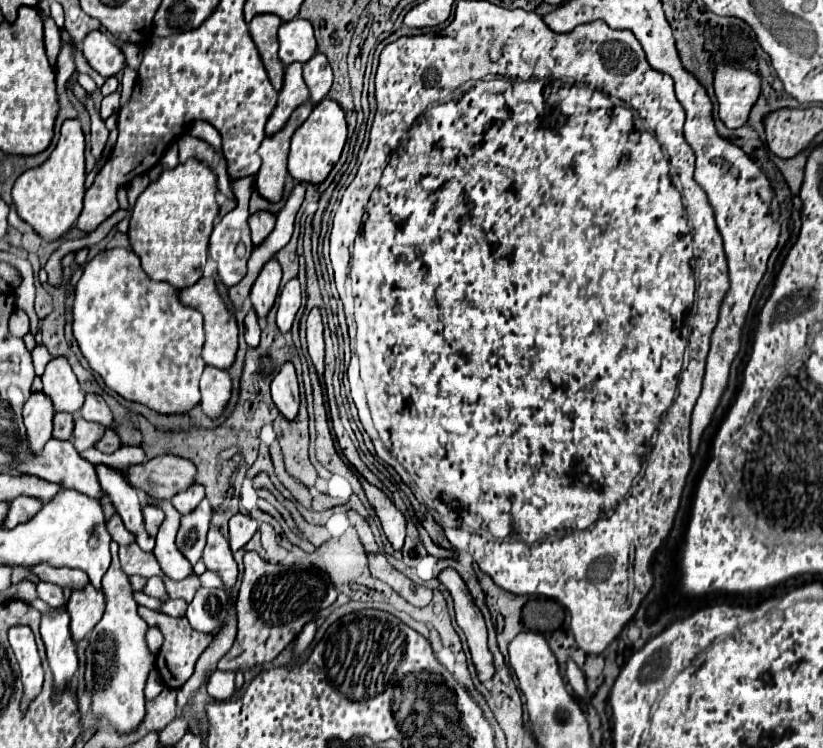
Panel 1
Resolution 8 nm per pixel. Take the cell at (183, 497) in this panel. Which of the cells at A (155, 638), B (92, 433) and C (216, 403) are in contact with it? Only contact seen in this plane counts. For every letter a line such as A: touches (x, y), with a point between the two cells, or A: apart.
A: apart
B: apart
C: apart

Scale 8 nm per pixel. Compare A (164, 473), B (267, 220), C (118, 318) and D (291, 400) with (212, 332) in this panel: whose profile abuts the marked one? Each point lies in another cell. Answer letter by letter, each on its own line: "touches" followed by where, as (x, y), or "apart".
A: apart
B: apart
C: touches (202, 324)
D: apart

